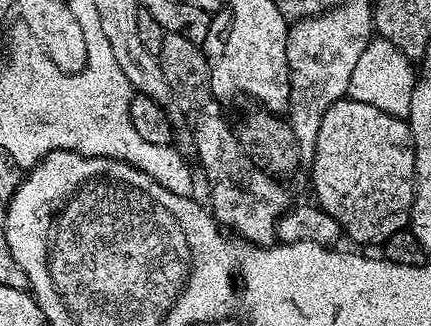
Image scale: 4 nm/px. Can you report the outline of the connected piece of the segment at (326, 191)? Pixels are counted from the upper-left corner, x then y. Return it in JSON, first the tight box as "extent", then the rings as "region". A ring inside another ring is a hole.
{"extent":[310,97,415,247],"region":[[[345,97],[340,102],[335,102],[325,112],[321,120],[321,128],[317,132],[317,148],[314,158],[310,159],[311,166],[311,186],[315,189],[314,201],[323,212],[328,213],[333,220],[339,222],[342,233],[353,241],[360,242],[363,246],[382,247],[384,242],[389,240],[397,232],[408,229],[411,220],[411,209],[415,203],[415,145],[411,139],[410,125],[402,117],[381,112],[381,108],[373,108],[373,104],[361,104],[357,100]]]}

